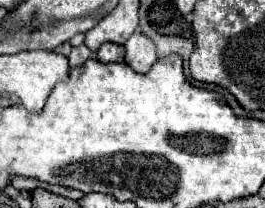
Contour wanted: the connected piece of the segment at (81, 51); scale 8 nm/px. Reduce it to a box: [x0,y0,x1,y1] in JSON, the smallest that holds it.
[68,44,92,66]

